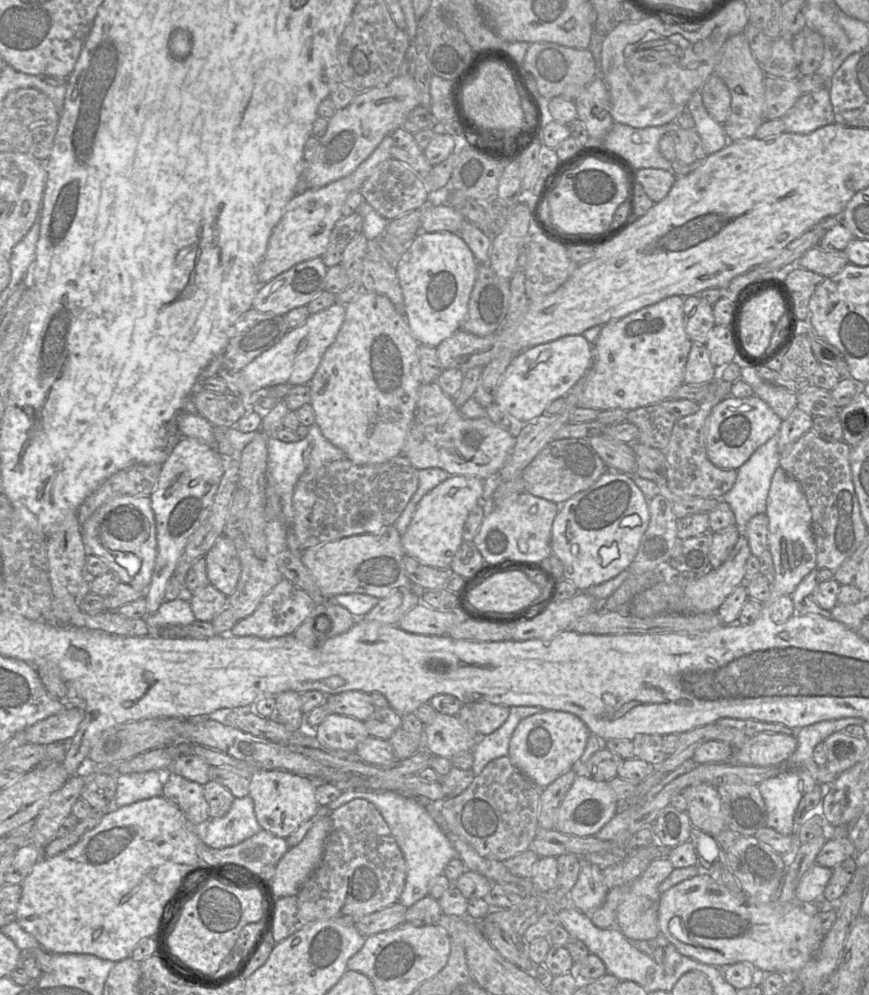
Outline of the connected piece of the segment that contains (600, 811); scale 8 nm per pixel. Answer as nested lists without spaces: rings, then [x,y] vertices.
[[[581,772],[577,774],[560,804],[554,829],[567,835],[595,836],[617,814],[618,799],[607,781],[595,781]]]

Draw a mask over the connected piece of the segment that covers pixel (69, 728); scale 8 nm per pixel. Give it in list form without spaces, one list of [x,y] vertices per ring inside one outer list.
[[[67,706],[59,714],[27,727],[24,730],[27,742],[42,745],[54,742],[69,742],[76,734],[84,715],[83,709]]]

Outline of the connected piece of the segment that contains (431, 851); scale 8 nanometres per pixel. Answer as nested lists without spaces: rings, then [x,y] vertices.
[[[345,790],[327,807],[332,812],[355,799],[367,800],[379,810],[402,851],[407,871],[405,887],[398,903],[406,908],[412,906],[428,895],[430,881],[443,875],[445,866],[455,858],[456,850],[422,802],[416,798],[406,797],[393,791]]]

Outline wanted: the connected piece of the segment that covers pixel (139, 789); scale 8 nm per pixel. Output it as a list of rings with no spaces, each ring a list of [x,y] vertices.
[[[157,771],[119,774],[115,776],[117,790],[113,807],[122,807],[132,803],[162,796],[163,784]]]

